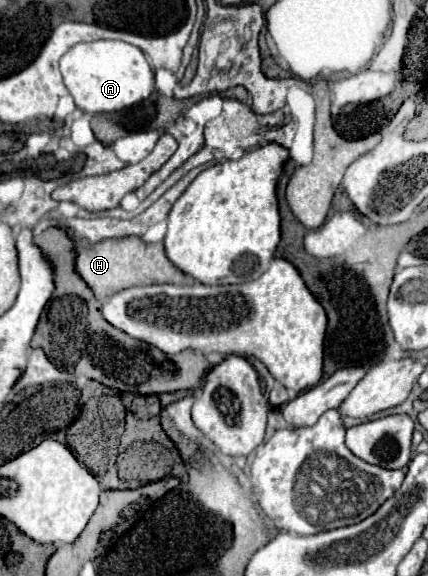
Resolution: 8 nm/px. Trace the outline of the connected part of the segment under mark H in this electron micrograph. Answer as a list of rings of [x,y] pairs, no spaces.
[[[121,237],[99,241],[95,245],[75,245],[75,269],[77,275],[93,289],[93,295],[101,301],[121,289],[151,283],[175,283],[193,285],[195,281],[181,273],[165,255],[163,243],[143,243],[139,237]]]

